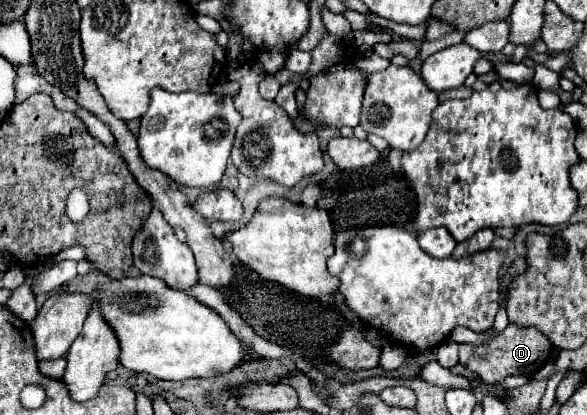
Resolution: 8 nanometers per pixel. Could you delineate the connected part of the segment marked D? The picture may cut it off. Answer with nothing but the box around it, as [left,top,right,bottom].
[460,323,552,383]

